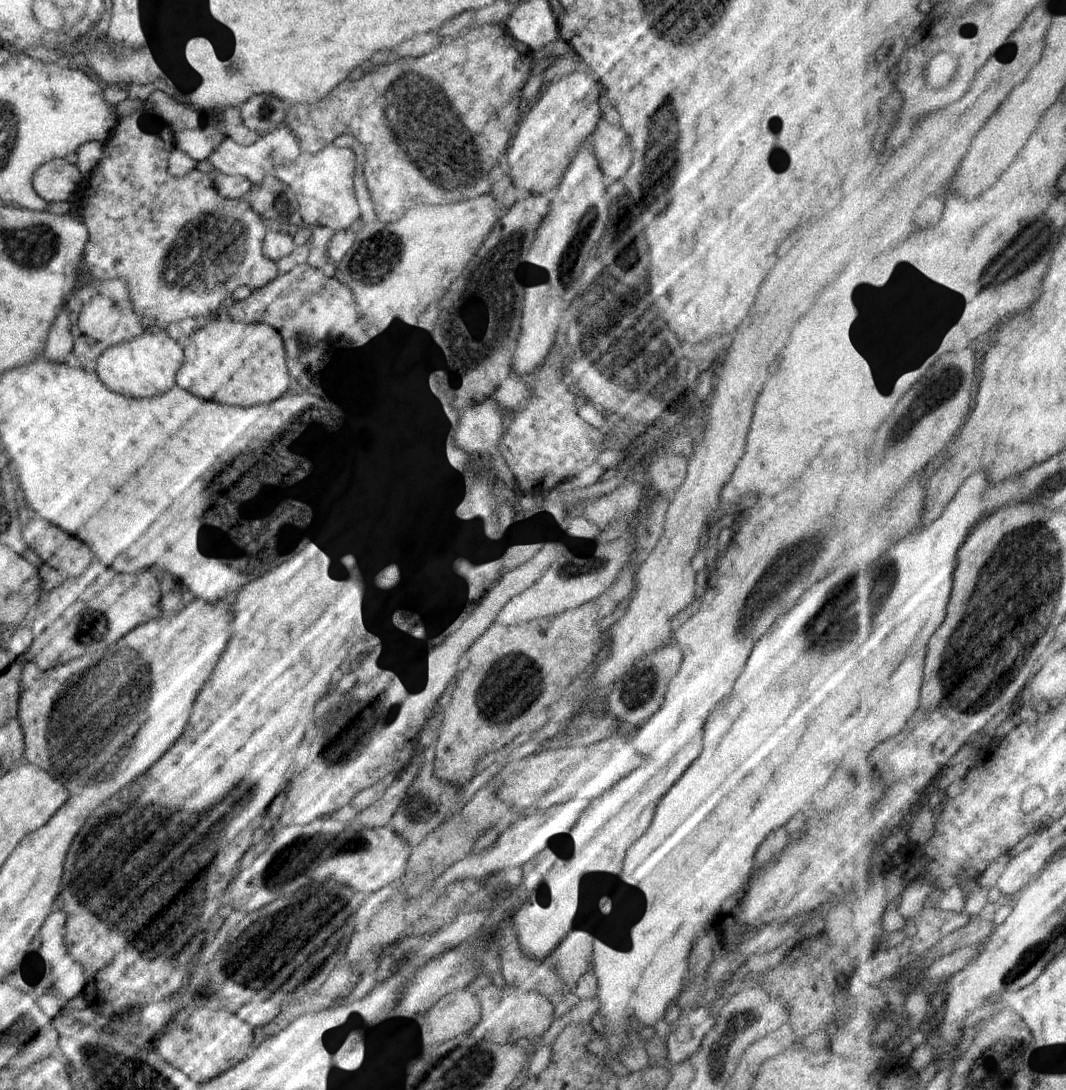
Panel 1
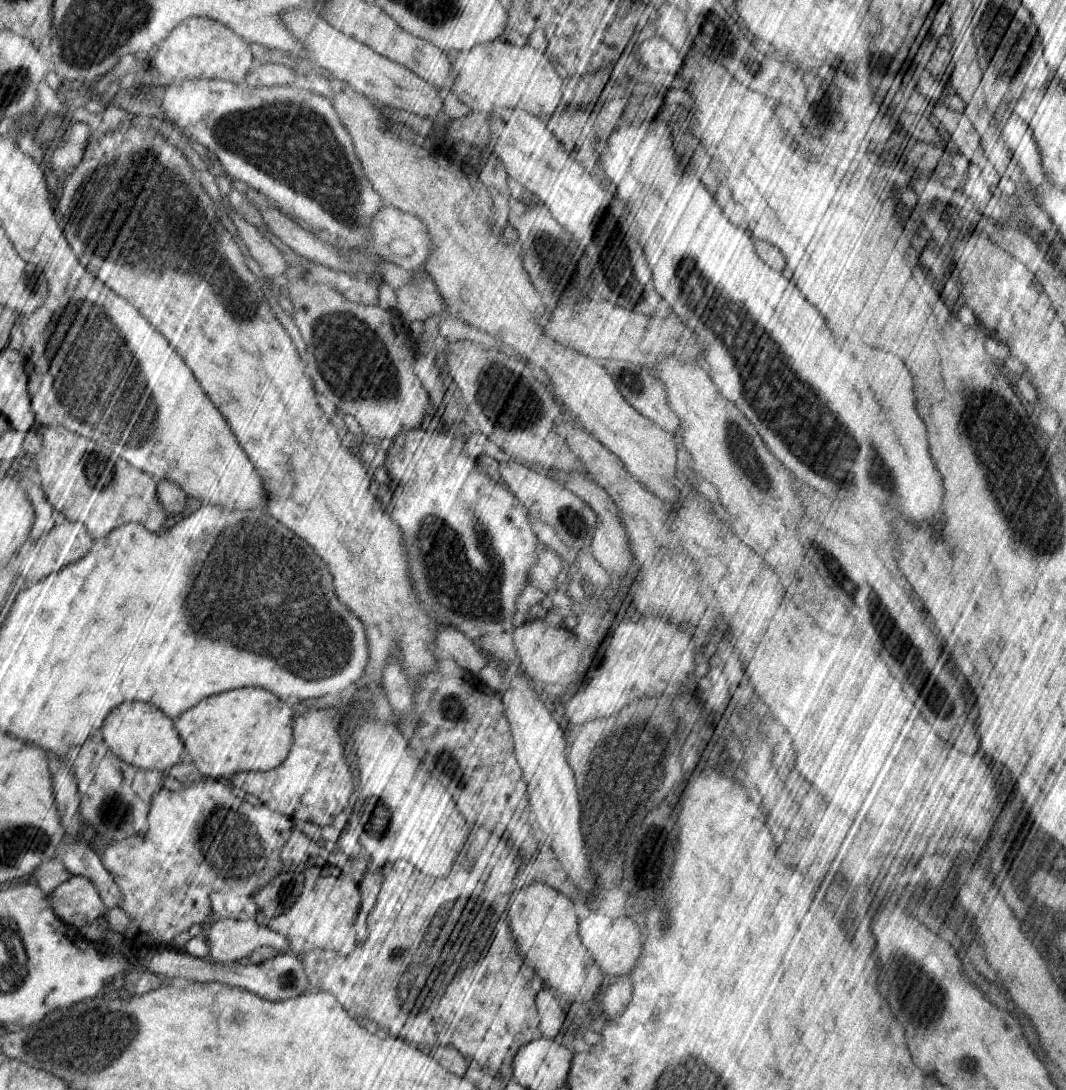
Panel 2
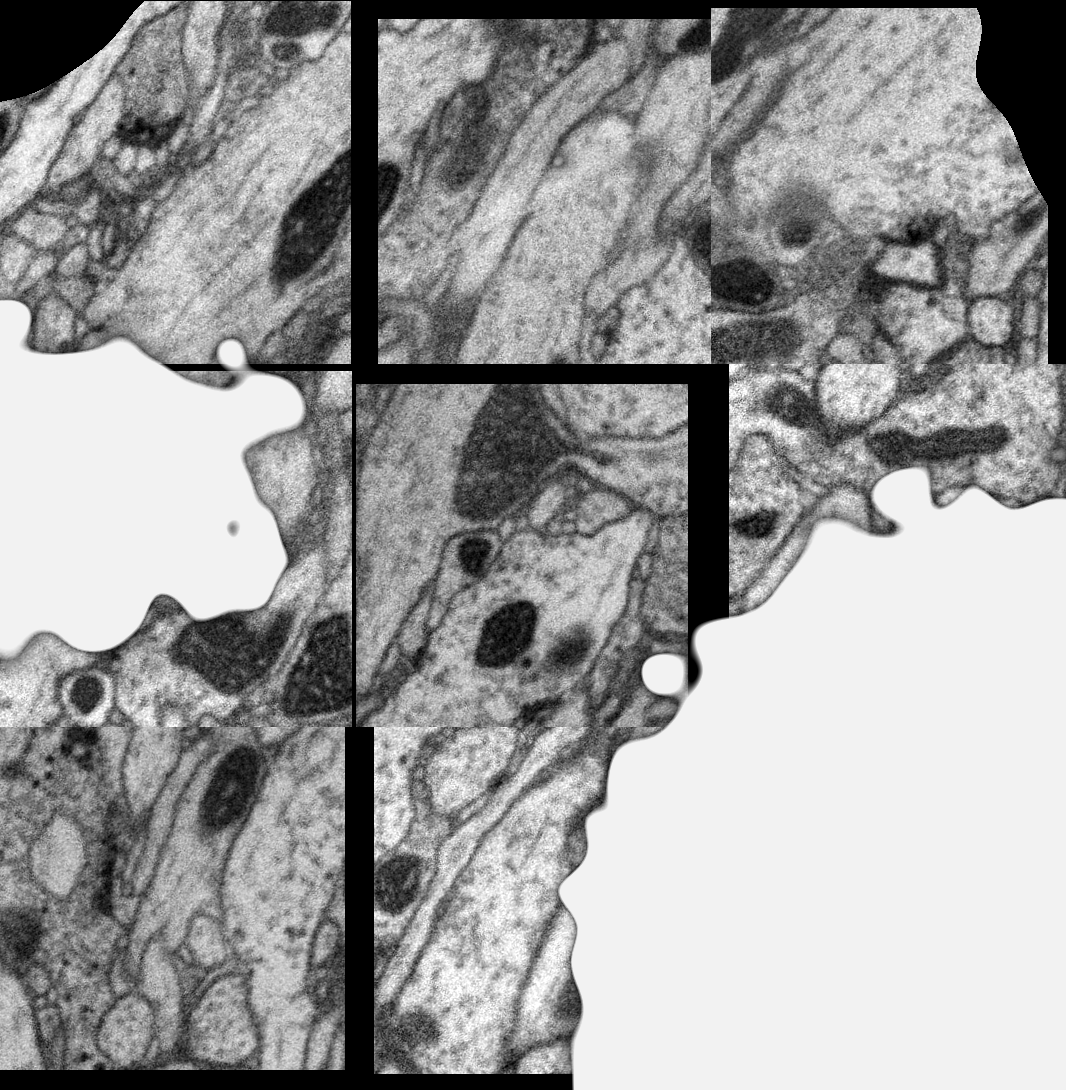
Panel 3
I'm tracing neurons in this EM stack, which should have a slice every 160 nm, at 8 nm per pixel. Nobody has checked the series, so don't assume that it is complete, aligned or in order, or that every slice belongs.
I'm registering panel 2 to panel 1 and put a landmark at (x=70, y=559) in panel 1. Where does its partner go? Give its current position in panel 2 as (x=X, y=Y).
(x=71, y=531)

